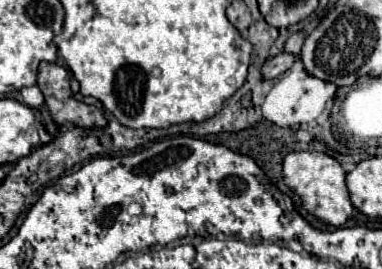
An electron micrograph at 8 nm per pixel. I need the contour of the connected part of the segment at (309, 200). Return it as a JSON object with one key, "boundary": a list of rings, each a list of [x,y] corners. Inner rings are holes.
{"boundary":[[[290,152],[284,158],[284,182],[302,198],[304,208],[326,224],[342,226],[354,210],[350,192],[346,188],[346,170],[336,158],[328,156],[326,152]]]}

